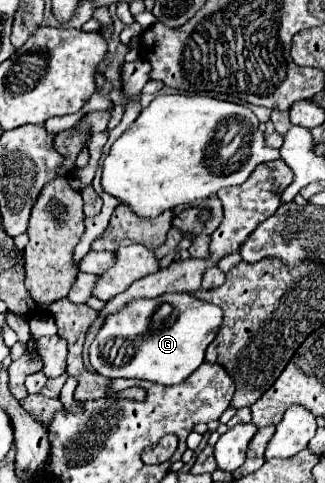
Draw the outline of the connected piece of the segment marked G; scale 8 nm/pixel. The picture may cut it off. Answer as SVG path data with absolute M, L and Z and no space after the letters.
M166 292L156 298L130 300L120 312L110 314L100 326L94 342L88 348L92 368L106 378L140 378L158 384L180 384L184 382L202 362L206 348L216 338L222 326L222 310L216 304L198 300L190 292Z

